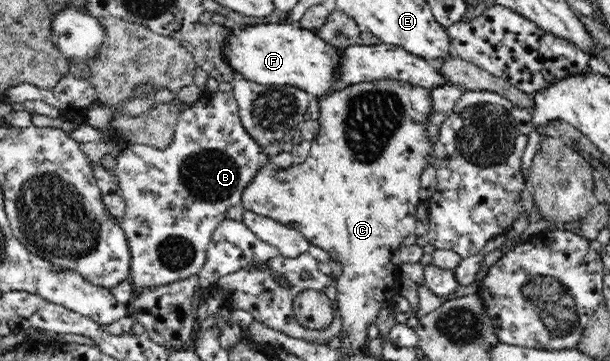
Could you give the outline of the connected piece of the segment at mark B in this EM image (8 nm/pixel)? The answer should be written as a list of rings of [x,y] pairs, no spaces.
[[[207,91],[204,96],[194,105],[185,106],[181,110],[178,122],[173,134],[172,142],[168,146],[158,150],[157,148],[141,145],[129,144],[123,145],[119,156],[116,159],[115,174],[118,177],[119,187],[125,202],[124,218],[120,221],[123,231],[127,235],[127,243],[131,249],[131,268],[130,268],[130,283],[134,288],[135,293],[150,288],[158,288],[158,286],[166,286],[173,282],[184,280],[185,278],[197,275],[199,270],[204,266],[207,257],[208,244],[211,241],[212,234],[220,222],[225,217],[220,214],[225,214],[230,206],[236,206],[241,203],[243,190],[259,176],[260,170],[268,166],[270,156],[264,153],[264,148],[255,141],[248,131],[244,128],[241,118],[239,117],[239,105],[233,98],[232,93],[212,92]]]

